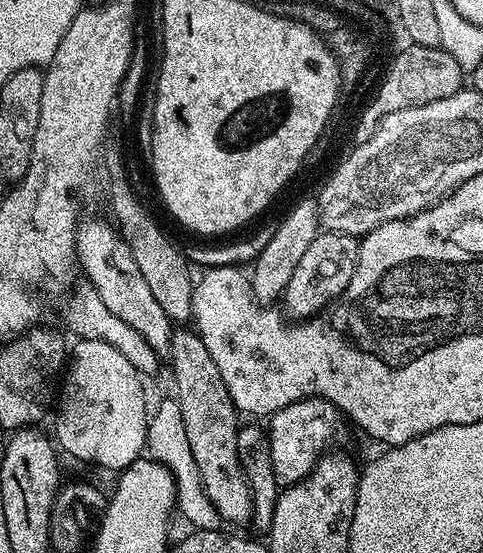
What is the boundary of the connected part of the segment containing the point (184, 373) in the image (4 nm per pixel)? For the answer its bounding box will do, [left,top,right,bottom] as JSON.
[166,328,252,523]

